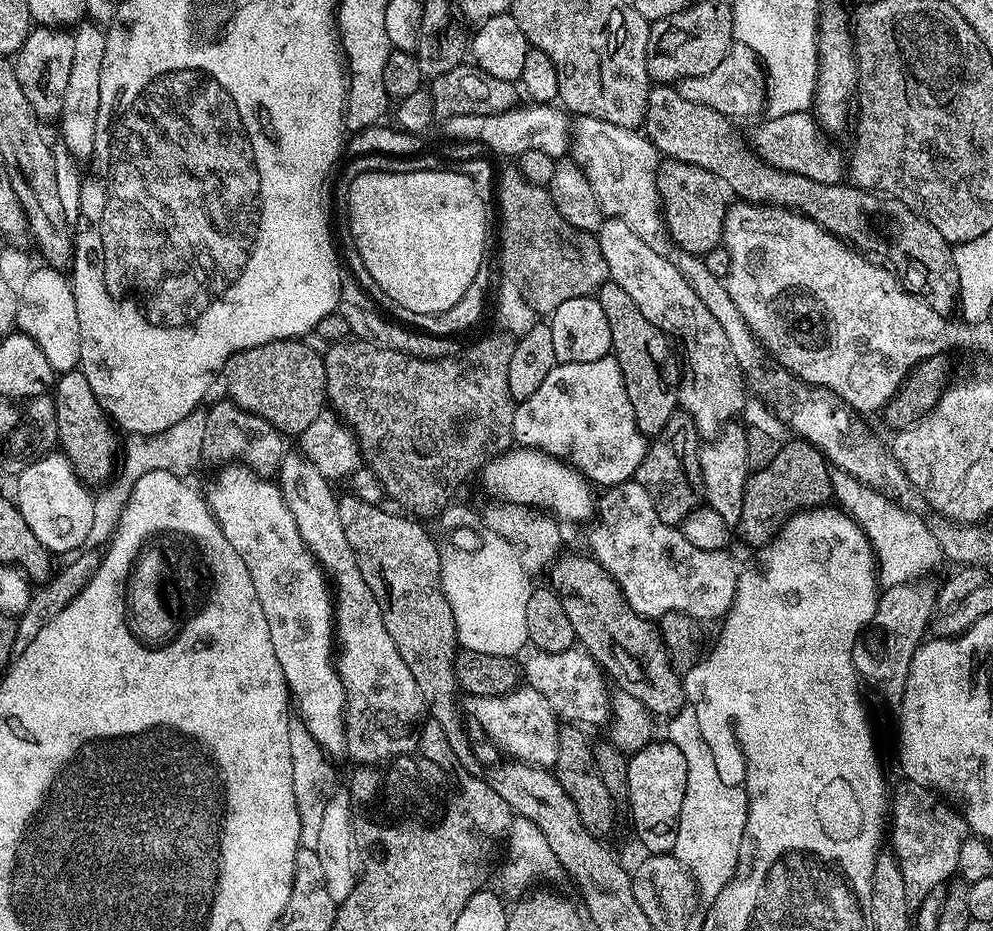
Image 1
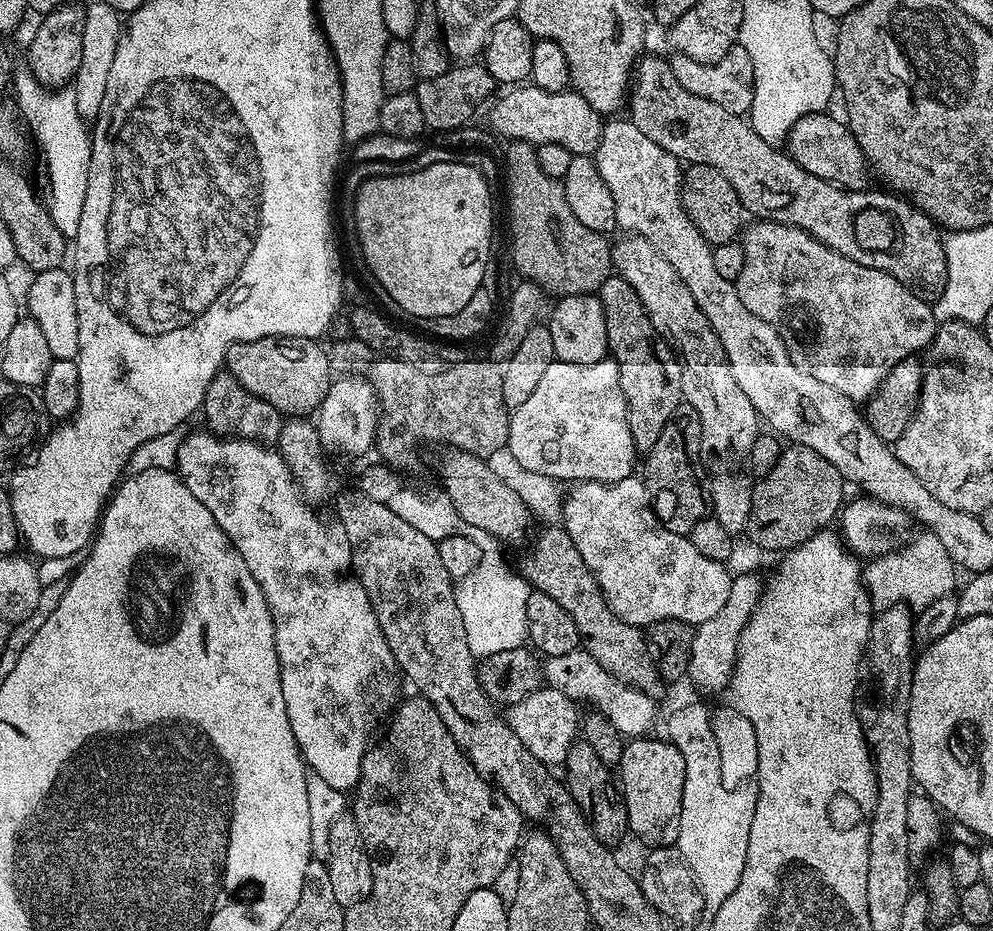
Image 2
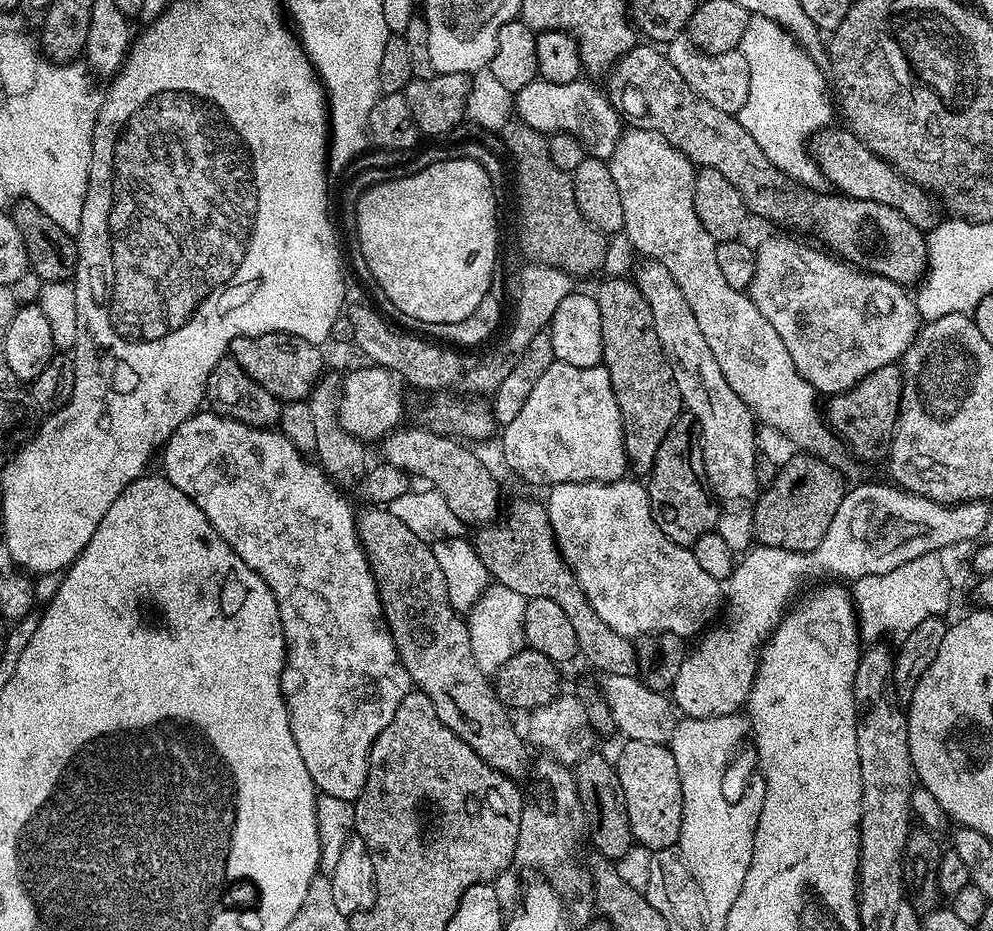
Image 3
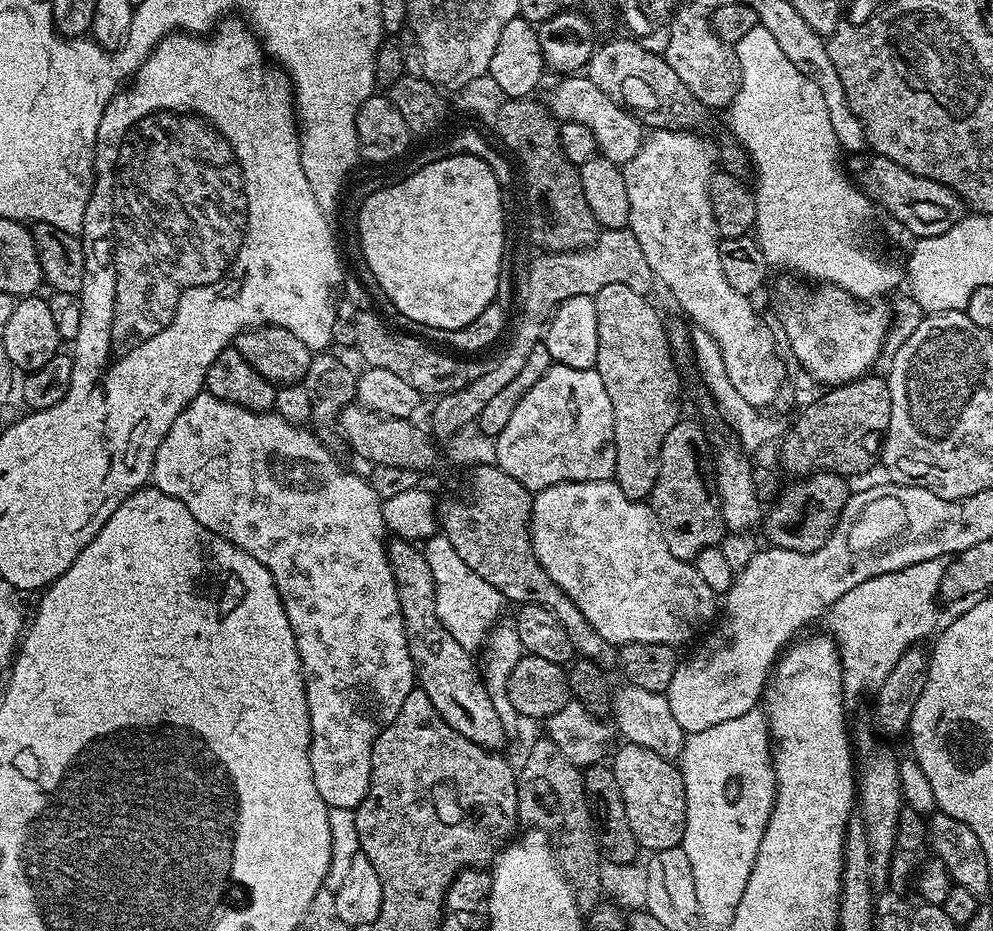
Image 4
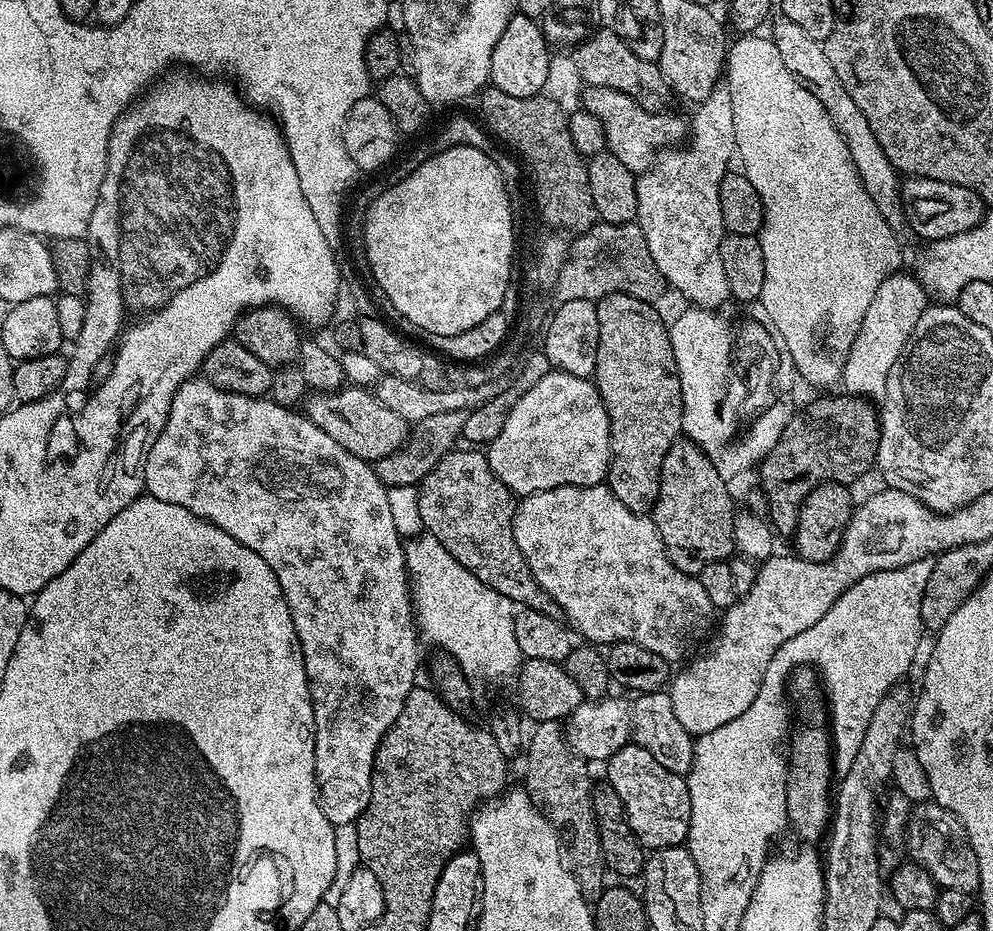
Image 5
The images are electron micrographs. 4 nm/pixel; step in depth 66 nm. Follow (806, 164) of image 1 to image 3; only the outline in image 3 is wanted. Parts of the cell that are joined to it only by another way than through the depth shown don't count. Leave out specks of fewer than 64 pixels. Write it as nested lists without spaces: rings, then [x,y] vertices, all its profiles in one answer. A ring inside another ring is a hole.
[[[829,126],[812,135],[810,151],[813,160],[820,167],[820,175],[833,184],[839,195],[850,200],[862,202],[882,202],[902,214],[914,226],[922,230],[931,230],[942,219],[942,205],[932,193],[906,178],[892,164],[887,164],[870,146],[866,146],[847,127]]]

